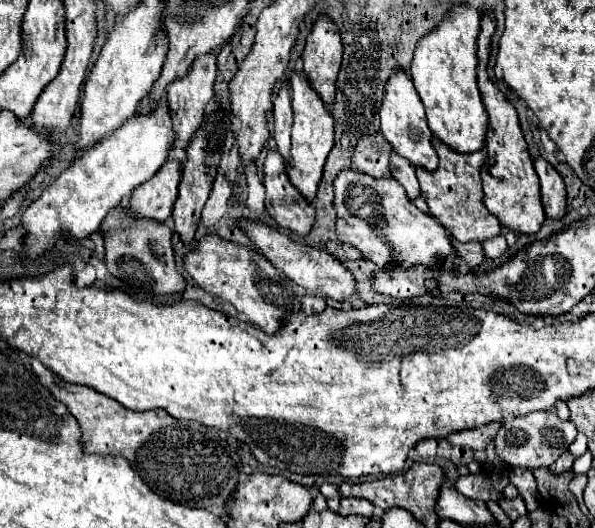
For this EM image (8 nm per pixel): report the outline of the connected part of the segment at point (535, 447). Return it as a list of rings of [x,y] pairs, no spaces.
[[[535,411],[525,417],[513,417],[503,421],[501,429],[497,431],[493,443],[495,451],[501,457],[503,463],[511,467],[521,469],[537,469],[537,467],[549,467],[561,453],[567,451],[567,447],[575,441],[577,429],[571,421],[561,421],[557,413],[543,413]]]

